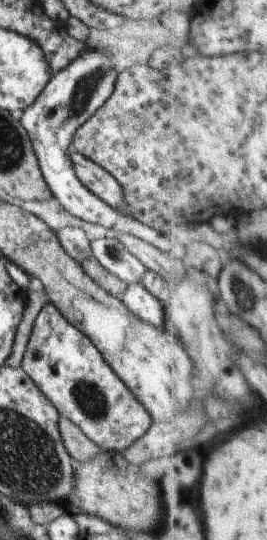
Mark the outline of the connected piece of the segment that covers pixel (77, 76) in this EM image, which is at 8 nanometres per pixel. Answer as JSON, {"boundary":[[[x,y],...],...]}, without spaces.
{"boundary":[[[87,46],[65,68],[53,73],[35,101],[22,111],[19,123],[27,132],[41,177],[47,184],[50,195],[68,214],[89,223],[98,223],[101,227],[105,227],[109,234],[137,237],[148,243],[153,254],[180,254],[187,242],[185,235],[147,227],[131,216],[114,210],[76,180],[68,157],[72,133],[111,95],[117,76],[118,73],[111,66],[109,55],[104,55],[99,48]]]}

